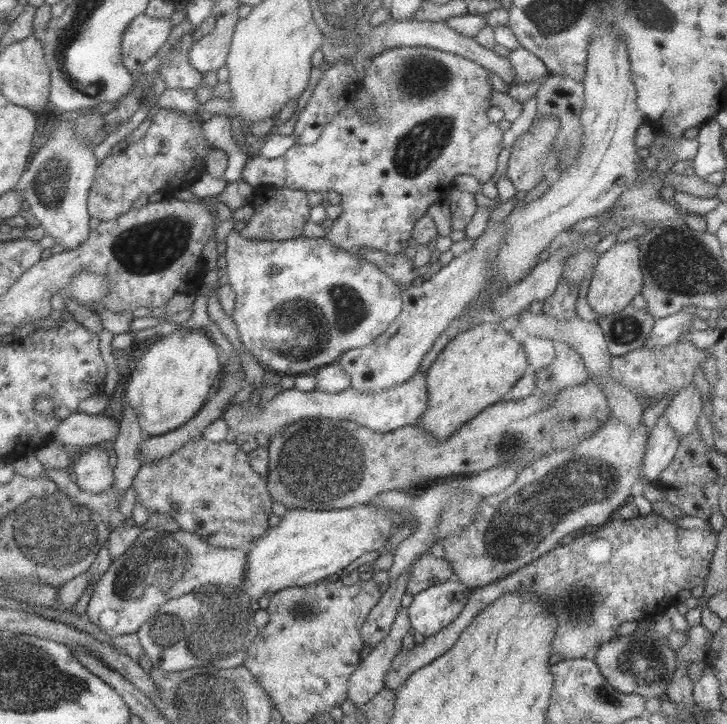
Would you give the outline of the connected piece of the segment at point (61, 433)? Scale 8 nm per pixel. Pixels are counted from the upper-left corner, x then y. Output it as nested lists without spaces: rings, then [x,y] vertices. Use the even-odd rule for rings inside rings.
[[[74,412],[54,429],[54,442],[77,449],[81,446],[93,446],[116,440],[120,432],[120,423],[106,414],[86,414]]]

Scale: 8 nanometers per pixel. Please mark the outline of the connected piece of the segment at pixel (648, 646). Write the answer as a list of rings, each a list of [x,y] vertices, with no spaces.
[[[655,628],[637,630],[631,635],[616,636],[602,643],[595,661],[606,680],[617,691],[641,694],[647,699],[664,694],[678,663],[677,652],[670,648],[667,637],[663,637]]]

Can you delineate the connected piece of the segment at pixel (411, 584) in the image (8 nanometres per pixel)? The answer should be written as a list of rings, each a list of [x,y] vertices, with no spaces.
[[[430,552],[424,553],[412,564],[406,593],[415,595],[452,578],[455,578],[454,571],[446,557],[437,558]]]

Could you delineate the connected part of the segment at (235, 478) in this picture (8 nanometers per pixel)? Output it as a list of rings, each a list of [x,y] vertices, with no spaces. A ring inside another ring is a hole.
[[[198,437],[186,443],[178,452],[142,465],[132,485],[137,492],[136,500],[142,502],[150,515],[153,512],[168,513],[183,531],[200,536],[211,547],[240,549],[241,546],[260,539],[270,526],[268,520],[273,513],[273,500],[268,492],[267,479],[254,472],[247,454],[236,443],[226,440],[212,442]]]

